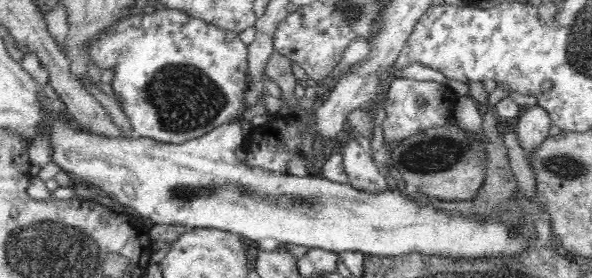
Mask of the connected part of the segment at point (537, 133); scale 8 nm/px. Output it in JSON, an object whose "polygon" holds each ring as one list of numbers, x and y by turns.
{"polygon":[[537,102,533,106,523,108,516,133,527,156,530,156,532,150,538,148,544,142,544,138,550,135,552,124,547,110]]}

